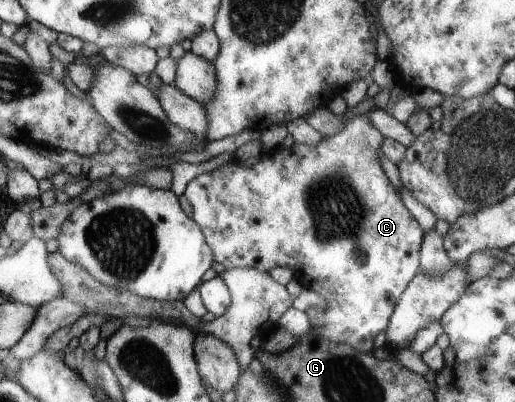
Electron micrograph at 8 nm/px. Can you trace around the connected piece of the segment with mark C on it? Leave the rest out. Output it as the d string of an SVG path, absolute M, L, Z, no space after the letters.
M362 113L358 116L353 116L353 118L347 120L346 125L340 133L337 133L335 136L323 137L323 140L321 140L321 142L319 144L316 144L315 146L304 145L301 143L293 143L291 147L282 147L273 149L272 151L263 152L259 159L259 162L257 162L257 164L253 164L249 168L243 165L242 163L237 162L236 159L230 160L228 163L221 164L218 168L215 168L209 172L202 172L201 174L198 174L193 180L189 181L189 184L187 184L184 192L185 198L189 200L189 204L191 204L191 206L193 207L193 216L191 216L191 218L199 225L199 228L201 228L201 232L203 232L207 244L209 244L209 246L211 247L215 262L220 262L226 269L255 269L259 272L268 273L273 267L289 267L290 269L294 270L295 274L296 272L299 272L299 280L300 276L303 276L303 288L315 291L317 294L320 294L326 300L325 310L317 310L315 307L313 307L312 309L307 309L305 311L310 320L312 333L321 337L327 337L329 340L332 340L336 343L348 344L349 346L355 348L355 350L359 350L359 352L371 352L371 350L375 350L375 348L373 347L375 346L375 344L373 343L373 340L375 340L375 336L377 336L379 332L383 332L383 330L388 327L390 316L393 312L393 309L395 308L396 302L399 300L401 294L403 294L403 291L408 287L408 284L411 282L411 279L419 272L420 248L422 245L424 235L421 225L417 222L417 220L415 220L415 217L411 214L411 212L409 212L409 209L405 206L405 204L403 204L403 200L401 200L401 194L398 193L397 190L395 190L393 185L391 185L389 178L387 177L387 175L385 175L385 171L383 171L383 168L381 167L378 158L379 152L383 153L380 150L380 146L383 142L383 139L384 136L381 134L381 132L379 132L378 127L376 127L370 121L368 114Z

